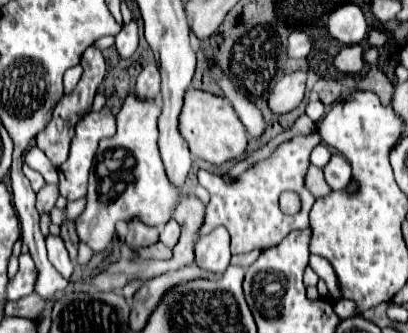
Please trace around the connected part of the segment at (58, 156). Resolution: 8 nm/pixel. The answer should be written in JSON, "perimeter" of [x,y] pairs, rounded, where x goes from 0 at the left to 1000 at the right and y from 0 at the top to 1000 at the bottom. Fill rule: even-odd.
{"perimeter":[[[228,141],[208,147],[208,159],[203,159],[203,171],[199,171],[199,195],[203,195],[208,213],[203,213],[189,261],[184,261],[174,279],[164,279],[164,285],[150,291],[150,303],[140,309],[140,321],[135,321],[135,333],[130,333],[125,363],[120,363],[115,381],[91,405],[91,441],[120,471],[120,483],[130,489],[130,502],[145,502],[150,489],[159,489],[159,477],[164,477],[164,465],[169,465],[169,429],[174,429],[174,417],[179,417],[179,405],[184,405],[184,375],[218,339],[223,309],[228,309],[228,291],[233,291],[233,279],[238,279],[238,267],[243,267],[243,255],[248,255],[248,243],[252,243],[252,231],[257,231],[257,213],[262,213],[262,207],[257,207],[262,195],[257,195],[257,177],[252,177],[248,153],[243,153],[243,147],[228,147]]]}

